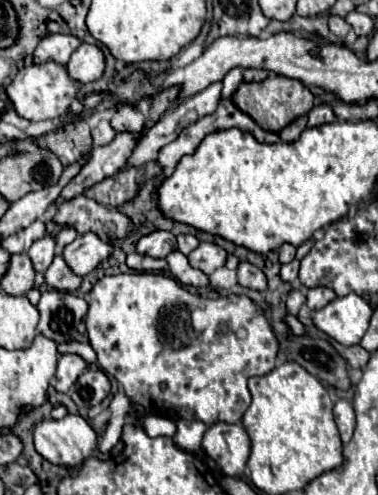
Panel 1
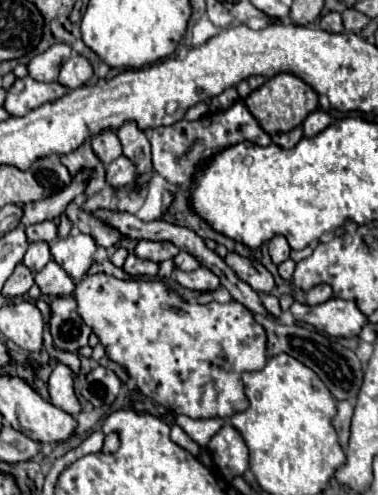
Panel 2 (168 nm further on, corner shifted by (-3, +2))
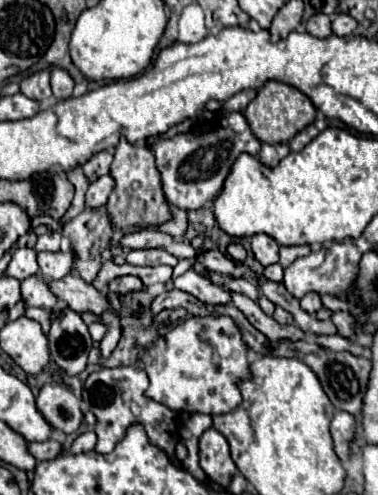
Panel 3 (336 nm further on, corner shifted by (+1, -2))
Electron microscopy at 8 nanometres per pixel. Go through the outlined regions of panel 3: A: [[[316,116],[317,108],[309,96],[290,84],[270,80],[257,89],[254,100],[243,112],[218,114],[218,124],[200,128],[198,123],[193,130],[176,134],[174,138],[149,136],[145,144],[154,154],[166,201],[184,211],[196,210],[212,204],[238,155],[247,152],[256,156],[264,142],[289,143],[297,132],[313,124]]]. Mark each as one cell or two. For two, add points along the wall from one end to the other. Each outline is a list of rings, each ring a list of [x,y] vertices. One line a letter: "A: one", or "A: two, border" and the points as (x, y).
A: two, border (243, 112), (251, 131), (261, 142)

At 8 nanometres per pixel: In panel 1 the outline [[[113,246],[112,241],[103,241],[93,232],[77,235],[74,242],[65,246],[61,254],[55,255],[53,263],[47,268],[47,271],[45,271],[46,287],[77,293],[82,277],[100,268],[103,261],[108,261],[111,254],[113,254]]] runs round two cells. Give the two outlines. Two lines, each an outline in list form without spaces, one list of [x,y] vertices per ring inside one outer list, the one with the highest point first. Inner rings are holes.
[[[87,232],[77,235],[74,242],[65,246],[62,255],[75,274],[85,277],[100,268],[103,261],[108,261],[113,246],[112,241],[103,241],[97,234]]]
[[[62,253],[55,255],[53,263],[44,273],[46,287],[55,288],[55,290],[77,293],[82,277],[75,274]]]

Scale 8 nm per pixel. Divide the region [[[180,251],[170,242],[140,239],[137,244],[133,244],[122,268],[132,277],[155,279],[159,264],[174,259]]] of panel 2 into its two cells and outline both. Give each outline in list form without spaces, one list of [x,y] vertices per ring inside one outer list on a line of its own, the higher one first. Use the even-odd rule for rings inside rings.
[[[140,239],[137,244],[133,244],[131,251],[142,260],[160,264],[165,260],[174,259],[181,250],[170,242]]]
[[[130,251],[126,260],[122,266],[126,274],[130,274],[132,277],[145,277],[145,278],[157,278],[159,264],[149,262],[148,260],[142,260]]]

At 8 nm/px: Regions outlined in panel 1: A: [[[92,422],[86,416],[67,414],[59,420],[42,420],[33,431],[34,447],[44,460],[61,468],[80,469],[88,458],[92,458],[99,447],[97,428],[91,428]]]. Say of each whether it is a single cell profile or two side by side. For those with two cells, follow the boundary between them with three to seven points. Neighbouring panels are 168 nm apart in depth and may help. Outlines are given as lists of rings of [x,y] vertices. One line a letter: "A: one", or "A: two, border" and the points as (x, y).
A: one

